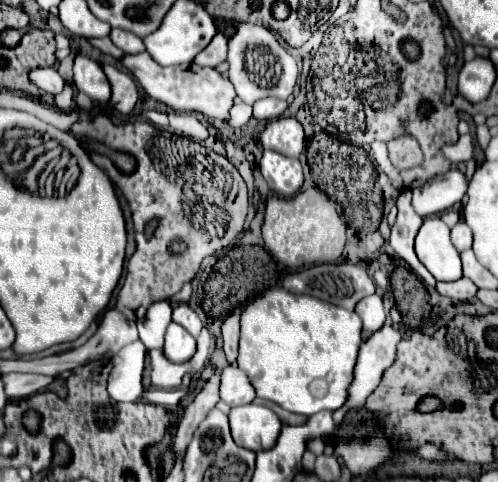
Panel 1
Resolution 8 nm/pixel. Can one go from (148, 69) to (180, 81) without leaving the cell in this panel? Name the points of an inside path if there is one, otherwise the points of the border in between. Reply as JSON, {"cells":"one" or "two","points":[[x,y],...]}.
{"cells":"one","points":[[150,77]]}

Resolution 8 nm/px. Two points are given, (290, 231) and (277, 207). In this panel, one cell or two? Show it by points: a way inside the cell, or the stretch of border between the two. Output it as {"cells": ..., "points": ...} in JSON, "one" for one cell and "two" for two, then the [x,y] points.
{"cells":"one","points":[[286,219]]}

